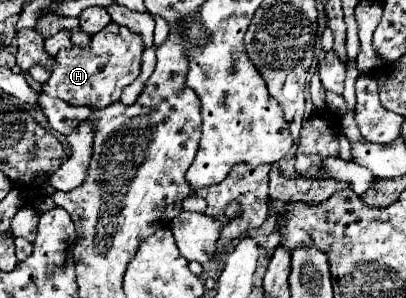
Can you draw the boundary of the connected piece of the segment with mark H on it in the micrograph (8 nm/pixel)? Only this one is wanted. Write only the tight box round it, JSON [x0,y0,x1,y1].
[43,22,141,108]

